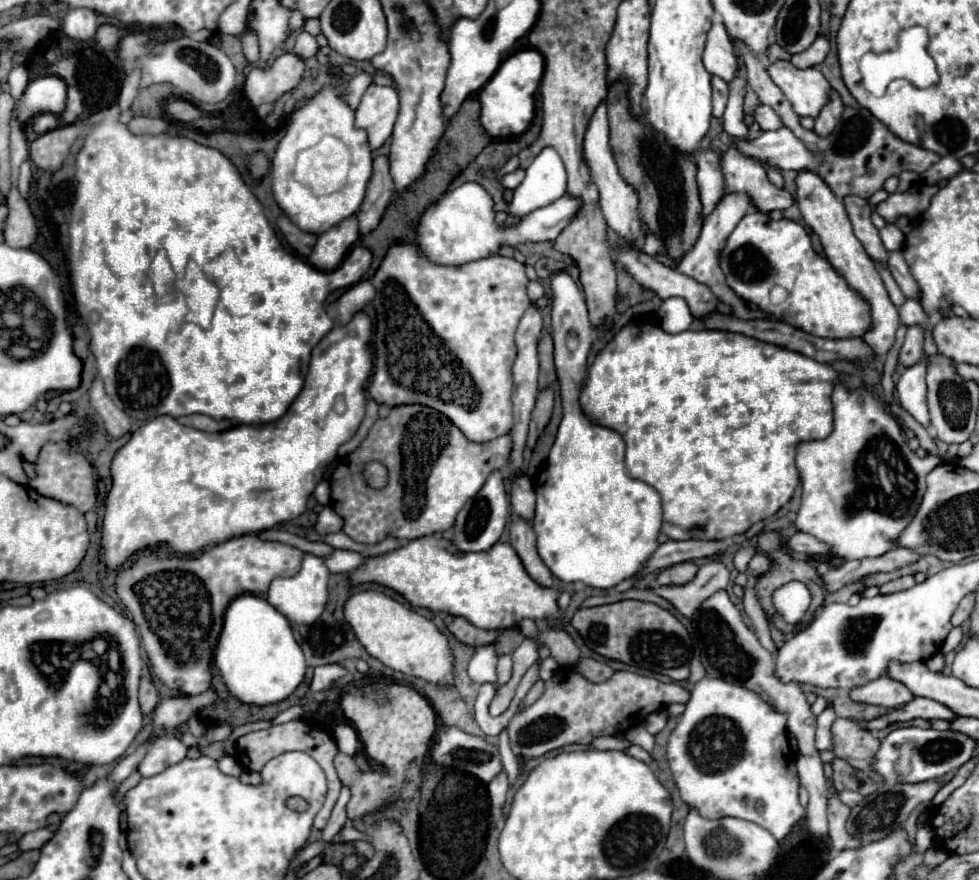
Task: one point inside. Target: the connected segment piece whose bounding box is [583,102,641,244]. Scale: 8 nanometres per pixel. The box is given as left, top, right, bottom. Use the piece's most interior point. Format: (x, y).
(618, 201)

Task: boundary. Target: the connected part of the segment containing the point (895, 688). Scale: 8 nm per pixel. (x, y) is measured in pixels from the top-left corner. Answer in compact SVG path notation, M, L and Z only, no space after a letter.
M881 676L869 684L857 686L849 692L849 696L855 702L877 704L883 708L899 708L913 700L911 690L905 684L901 684L889 676Z

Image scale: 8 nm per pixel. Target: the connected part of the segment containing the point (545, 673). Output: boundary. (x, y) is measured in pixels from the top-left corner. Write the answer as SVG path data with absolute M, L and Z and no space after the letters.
M545 658L545 660L541 662L541 672L539 672L539 678L541 678L541 680L549 680L557 668L559 668L559 664L557 664L553 658Z

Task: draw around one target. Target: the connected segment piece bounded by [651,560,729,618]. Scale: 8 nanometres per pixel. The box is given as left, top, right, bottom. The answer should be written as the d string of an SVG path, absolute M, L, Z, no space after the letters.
M707 560L699 566L693 580L681 586L653 586L651 592L669 600L683 616L691 618L695 610L717 590L725 590L729 584L729 570L721 560Z

